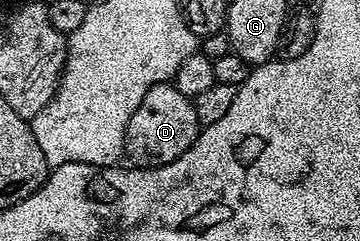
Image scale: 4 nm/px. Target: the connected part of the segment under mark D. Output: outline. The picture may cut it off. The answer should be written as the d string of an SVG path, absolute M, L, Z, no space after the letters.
M156 82L143 96L139 108L135 108L131 120L127 120L125 133L124 157L130 158L132 165L137 168L162 166L187 152L197 139L199 127L193 99L183 96L179 88L172 82Z

